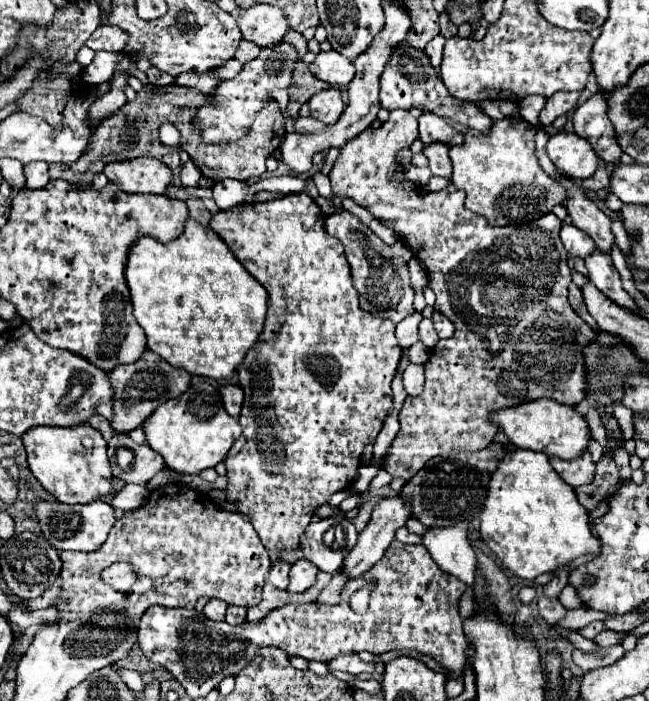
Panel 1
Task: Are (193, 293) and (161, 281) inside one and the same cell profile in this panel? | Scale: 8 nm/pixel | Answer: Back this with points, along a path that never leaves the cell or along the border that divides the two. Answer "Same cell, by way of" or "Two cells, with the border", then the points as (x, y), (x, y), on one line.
Same cell, by way of (176, 290)

